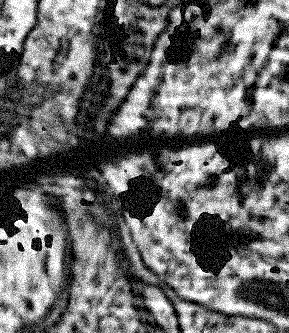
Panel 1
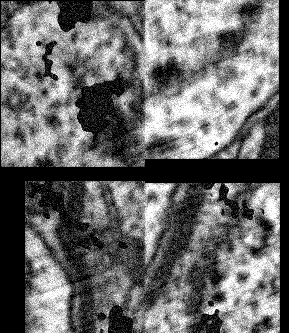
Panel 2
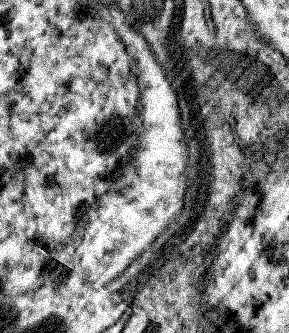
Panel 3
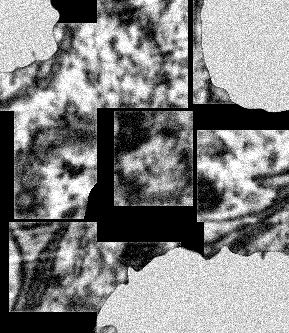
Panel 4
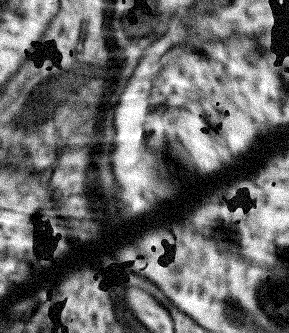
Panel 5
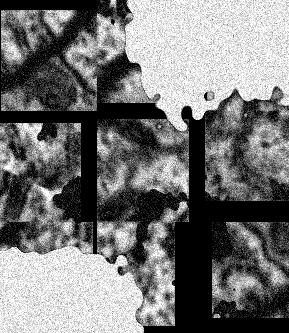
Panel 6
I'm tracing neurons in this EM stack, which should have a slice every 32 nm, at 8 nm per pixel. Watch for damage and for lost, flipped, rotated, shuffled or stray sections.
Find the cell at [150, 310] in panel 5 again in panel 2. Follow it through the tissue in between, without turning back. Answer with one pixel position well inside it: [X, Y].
[252, 146]

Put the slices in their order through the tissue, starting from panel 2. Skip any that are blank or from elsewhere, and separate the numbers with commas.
2, 5, 3, 1, 6, 4

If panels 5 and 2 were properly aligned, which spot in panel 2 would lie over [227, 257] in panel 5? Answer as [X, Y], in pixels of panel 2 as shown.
[168, 100]

